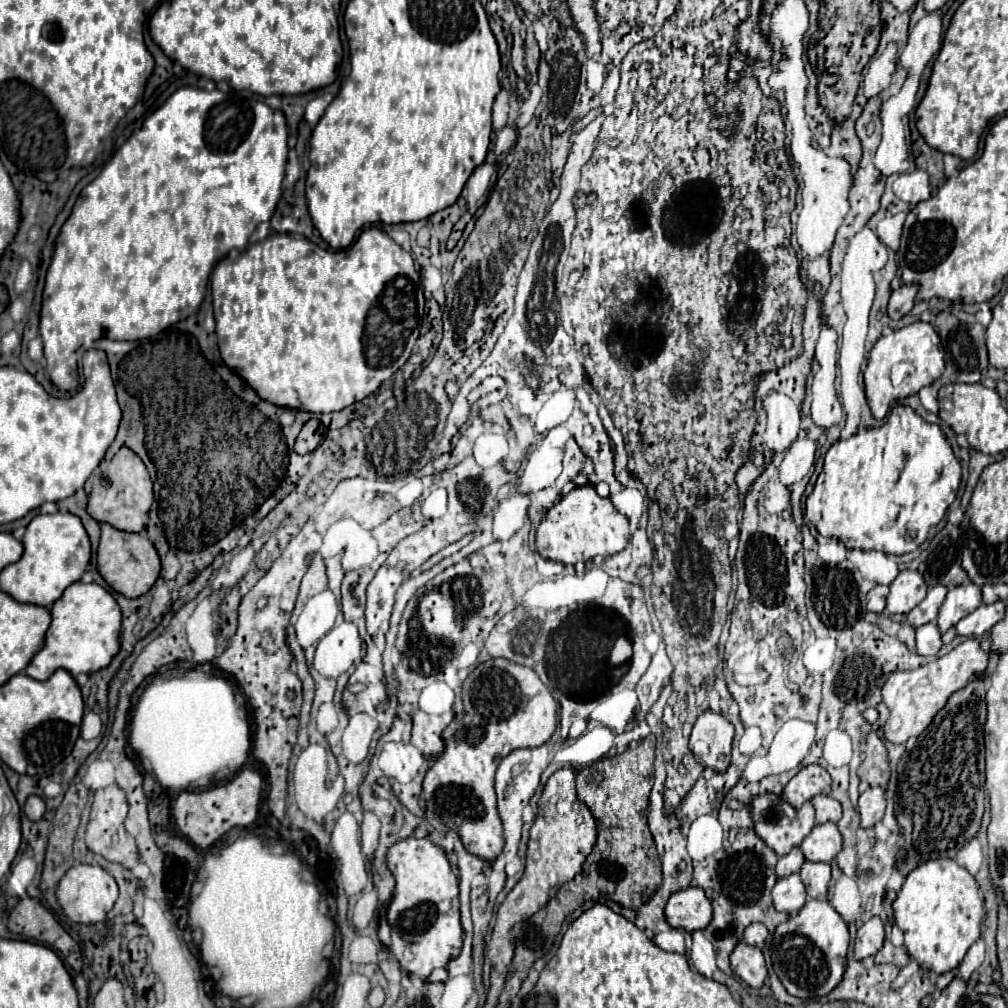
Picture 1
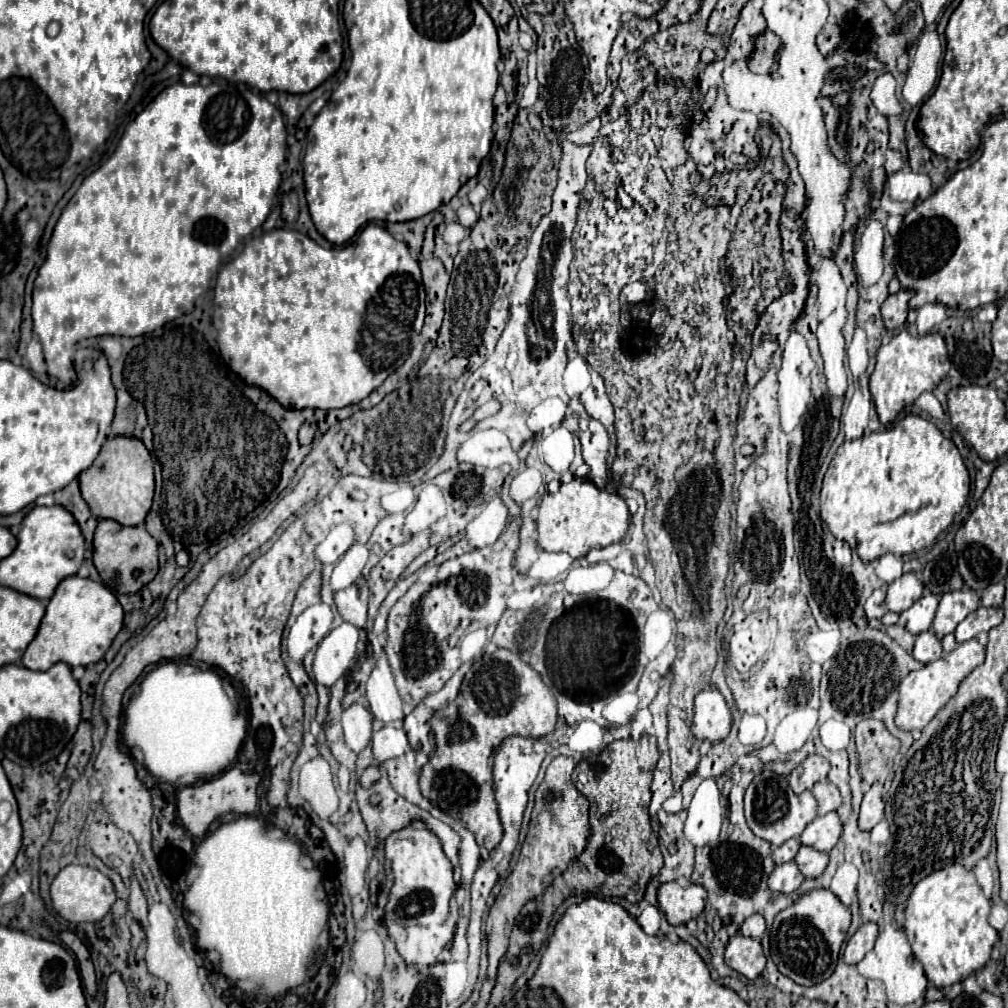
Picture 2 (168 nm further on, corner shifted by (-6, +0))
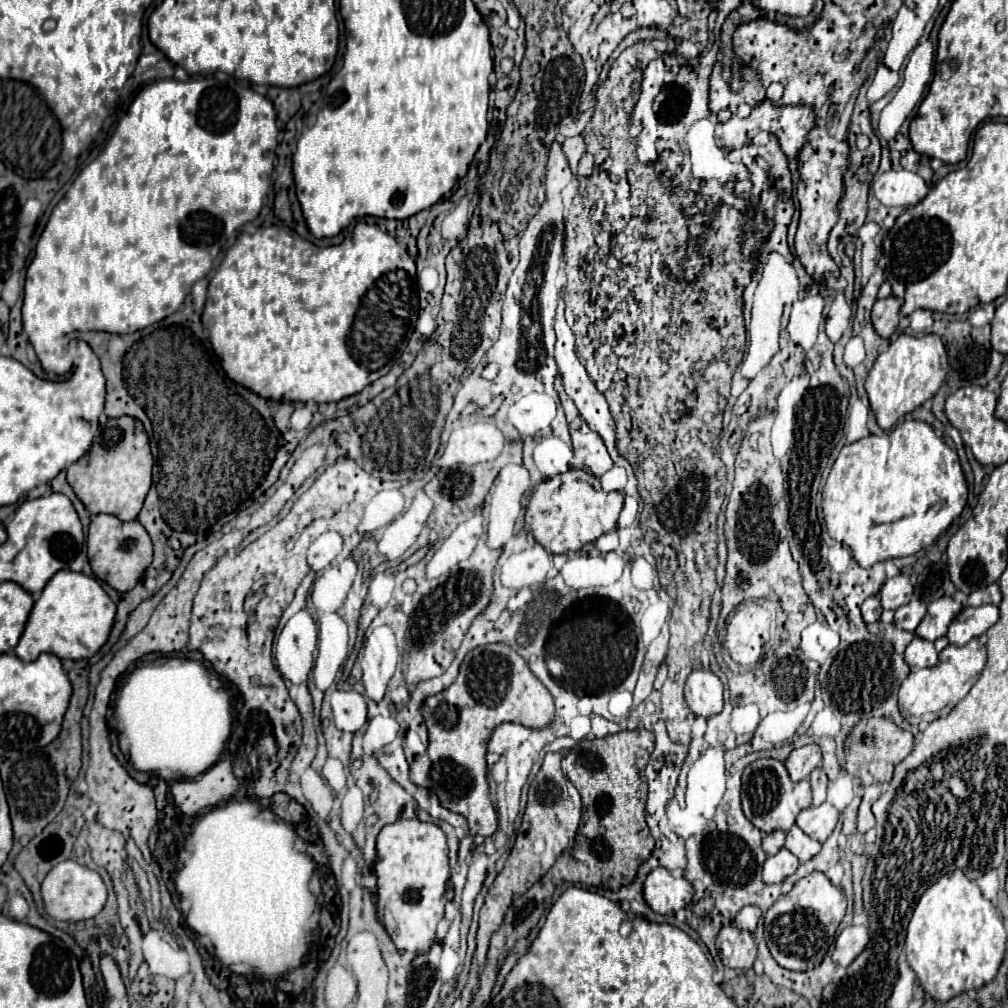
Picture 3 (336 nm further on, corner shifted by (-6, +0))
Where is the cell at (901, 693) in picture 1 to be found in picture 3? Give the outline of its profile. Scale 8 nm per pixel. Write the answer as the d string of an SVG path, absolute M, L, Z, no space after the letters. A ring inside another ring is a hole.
M971 639L963 647L947 645L941 651L941 661L935 667L911 671L907 675L907 679L901 683L899 711L901 711L903 719L911 725L919 725L921 721L931 723L931 721L947 715L947 713L939 713L939 711L955 707L955 703L959 703L969 693L969 689L979 679L979 675L985 667L985 661L987 661L987 651L985 651L985 645L979 639Z

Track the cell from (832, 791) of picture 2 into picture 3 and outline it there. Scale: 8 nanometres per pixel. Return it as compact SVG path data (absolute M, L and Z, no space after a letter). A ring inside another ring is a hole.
M815 769L809 775L809 781L811 781L811 787L813 787L813 805L817 807L827 797L827 775L821 769Z

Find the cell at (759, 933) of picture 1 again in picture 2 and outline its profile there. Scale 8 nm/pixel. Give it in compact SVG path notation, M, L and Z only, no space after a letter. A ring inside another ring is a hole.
M751 915L751 917L747 917L747 919L743 921L739 933L745 935L745 937L761 939L763 933L765 933L765 919L763 919L763 915Z

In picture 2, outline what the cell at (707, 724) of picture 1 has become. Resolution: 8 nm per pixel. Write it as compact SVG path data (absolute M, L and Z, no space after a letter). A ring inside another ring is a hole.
M703 689L695 695L691 731L697 739L719 741L729 733L731 711L717 689Z

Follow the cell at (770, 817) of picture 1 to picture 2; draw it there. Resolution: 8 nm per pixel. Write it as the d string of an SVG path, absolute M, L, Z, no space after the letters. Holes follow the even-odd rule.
M769 769L757 773L745 791L747 825L757 837L769 841L771 845L781 845L791 837L799 837L807 827L807 823L811 823L815 817L817 817L817 803L811 791L803 791L795 795L785 775L777 775Z

